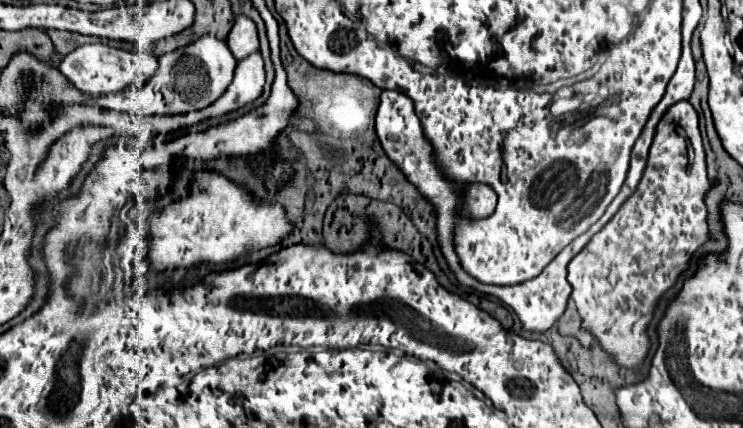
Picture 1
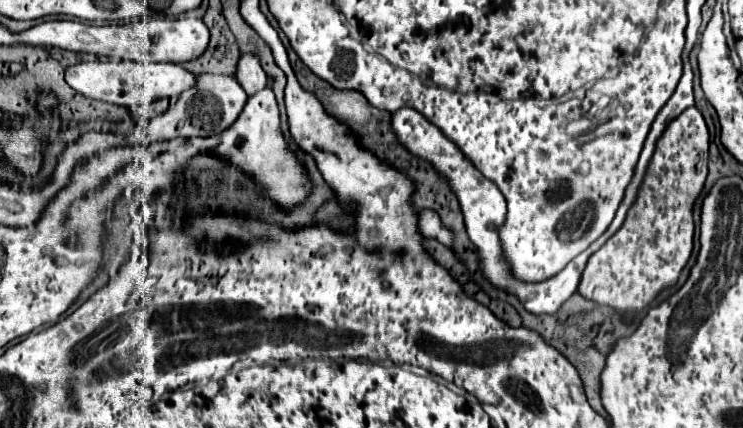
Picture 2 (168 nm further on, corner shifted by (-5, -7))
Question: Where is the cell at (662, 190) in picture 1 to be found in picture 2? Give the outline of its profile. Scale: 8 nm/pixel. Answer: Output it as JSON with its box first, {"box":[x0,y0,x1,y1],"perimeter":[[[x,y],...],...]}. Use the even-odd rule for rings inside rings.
{"box":[579,107,709,317],"perimeter":[[[697,107],[685,109],[679,117],[675,117],[667,125],[663,135],[659,137],[655,153],[647,165],[647,175],[639,187],[637,199],[631,205],[631,211],[627,213],[623,227],[603,245],[603,249],[593,253],[587,261],[579,285],[579,293],[585,299],[595,301],[597,305],[613,307],[617,311],[623,311],[627,317],[631,317],[641,309],[645,309],[661,289],[673,285],[681,269],[687,265],[693,251],[693,203],[701,193],[707,177],[707,151],[709,151],[709,131],[701,111],[699,113],[697,111],[699,111]]]}

